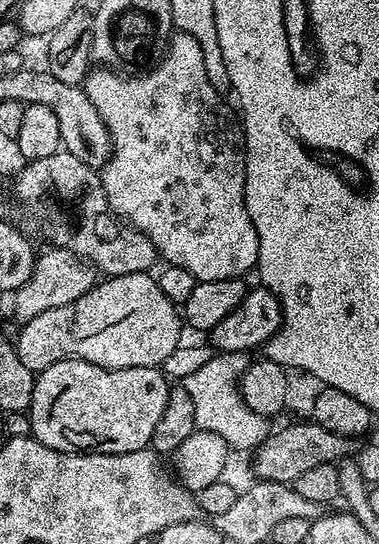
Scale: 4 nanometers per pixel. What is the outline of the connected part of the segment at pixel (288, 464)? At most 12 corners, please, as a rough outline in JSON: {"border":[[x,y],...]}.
{"border":[[312,421],[256,448],[258,480],[292,485],[315,465],[356,456],[357,439]]}

